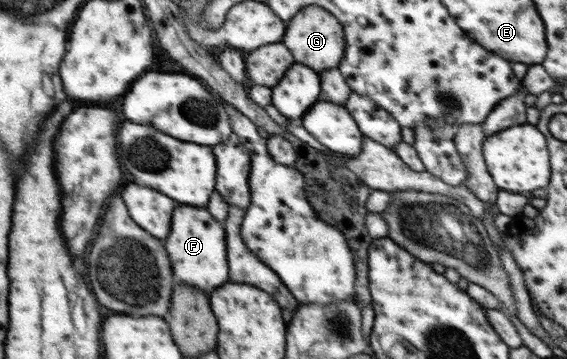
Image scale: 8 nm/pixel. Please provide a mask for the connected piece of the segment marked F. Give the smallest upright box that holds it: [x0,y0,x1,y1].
[165,206,231,294]

